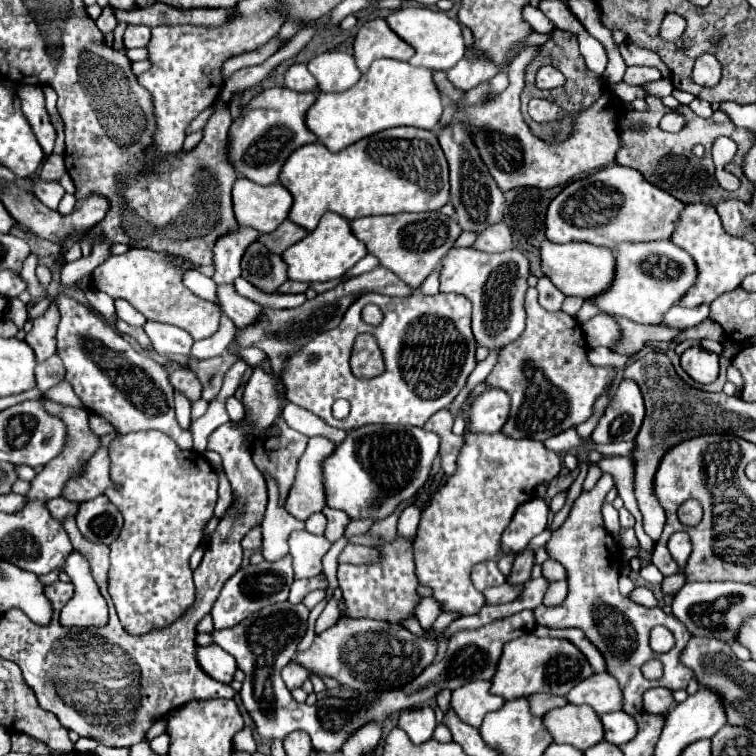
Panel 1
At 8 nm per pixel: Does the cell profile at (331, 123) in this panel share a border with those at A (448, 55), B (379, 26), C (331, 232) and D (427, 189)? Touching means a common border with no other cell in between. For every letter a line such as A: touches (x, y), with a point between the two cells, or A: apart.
A: touches (420, 66)
B: touches (382, 58)
C: apart
D: touches (372, 134)

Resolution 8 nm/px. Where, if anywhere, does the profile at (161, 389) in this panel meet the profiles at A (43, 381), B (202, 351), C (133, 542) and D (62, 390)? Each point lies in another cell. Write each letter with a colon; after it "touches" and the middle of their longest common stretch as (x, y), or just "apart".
A: touches (62, 363)
B: apart
C: touches (160, 431)
D: touches (74, 392)

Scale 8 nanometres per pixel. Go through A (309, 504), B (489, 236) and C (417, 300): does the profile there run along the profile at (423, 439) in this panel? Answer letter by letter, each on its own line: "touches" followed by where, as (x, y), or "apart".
A: touches (322, 474)
B: apart
C: touches (385, 423)

